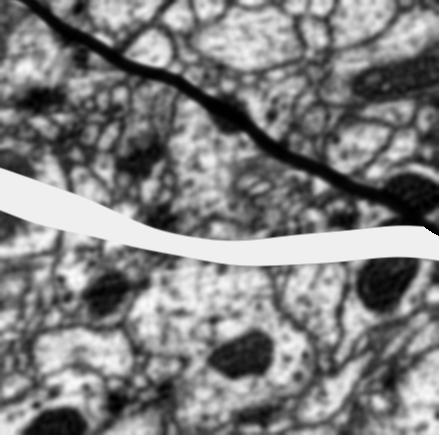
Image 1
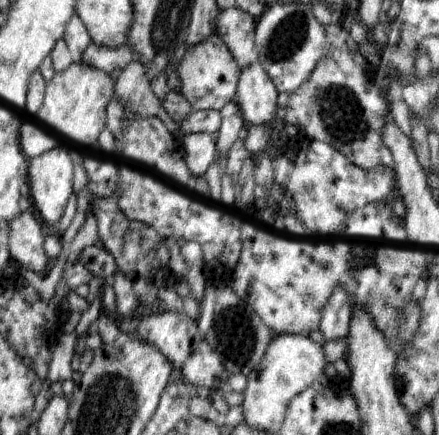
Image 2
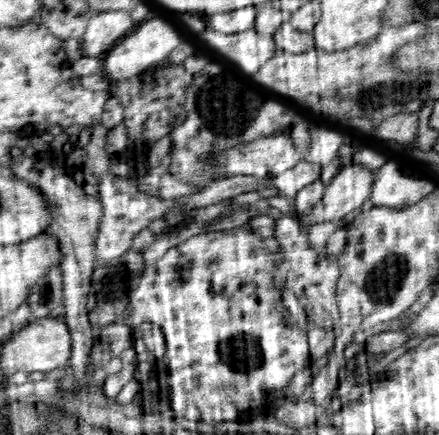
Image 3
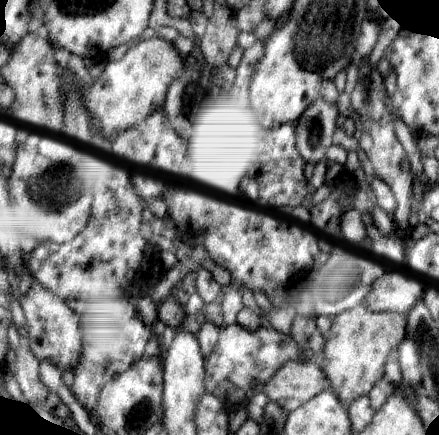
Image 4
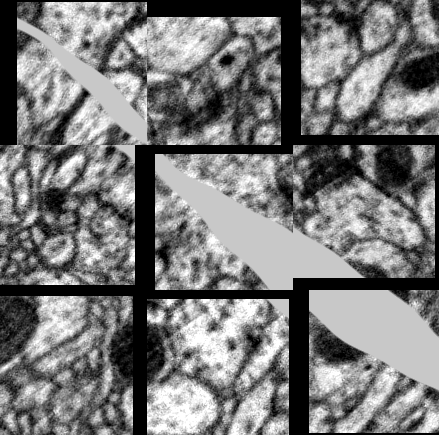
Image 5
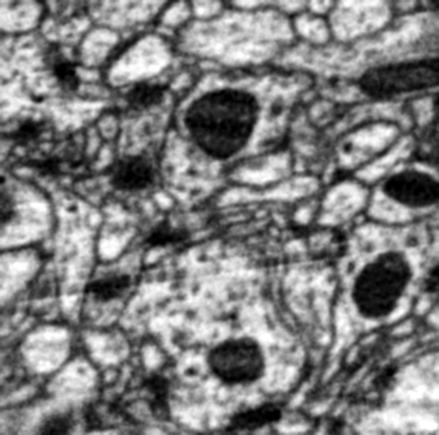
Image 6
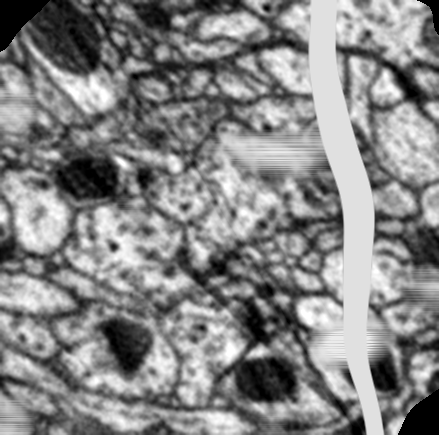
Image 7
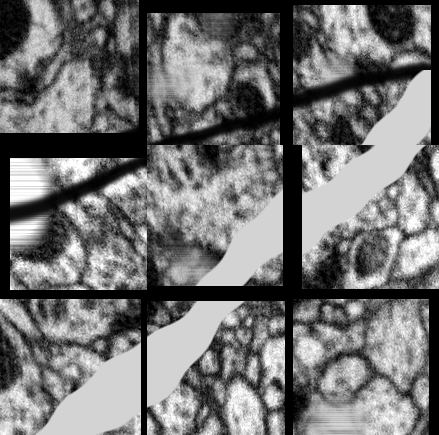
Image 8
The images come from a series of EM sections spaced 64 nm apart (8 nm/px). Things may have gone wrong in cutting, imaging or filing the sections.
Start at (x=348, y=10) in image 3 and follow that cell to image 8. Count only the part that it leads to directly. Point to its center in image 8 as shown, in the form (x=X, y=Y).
(x=385, y=419)

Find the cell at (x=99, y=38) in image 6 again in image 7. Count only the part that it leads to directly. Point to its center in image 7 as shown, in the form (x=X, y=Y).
(x=254, y=33)

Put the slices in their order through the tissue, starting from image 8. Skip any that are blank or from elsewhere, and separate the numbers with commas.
8, 4, 5, 7, 2, 1, 6, 3

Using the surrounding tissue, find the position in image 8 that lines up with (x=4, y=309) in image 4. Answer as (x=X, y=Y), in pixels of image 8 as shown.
(x=28, y=369)

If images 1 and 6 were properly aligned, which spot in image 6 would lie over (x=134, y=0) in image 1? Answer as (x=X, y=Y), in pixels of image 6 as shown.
(x=137, y=3)

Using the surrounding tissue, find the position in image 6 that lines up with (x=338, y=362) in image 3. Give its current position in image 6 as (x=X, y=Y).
(x=333, y=371)

